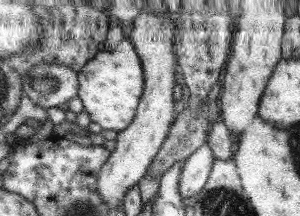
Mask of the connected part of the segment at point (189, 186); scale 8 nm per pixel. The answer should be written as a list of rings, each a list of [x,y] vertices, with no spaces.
[[[203,144],[183,161],[183,168],[178,177],[178,193],[181,200],[194,197],[205,184],[213,164],[213,153],[207,144]]]

